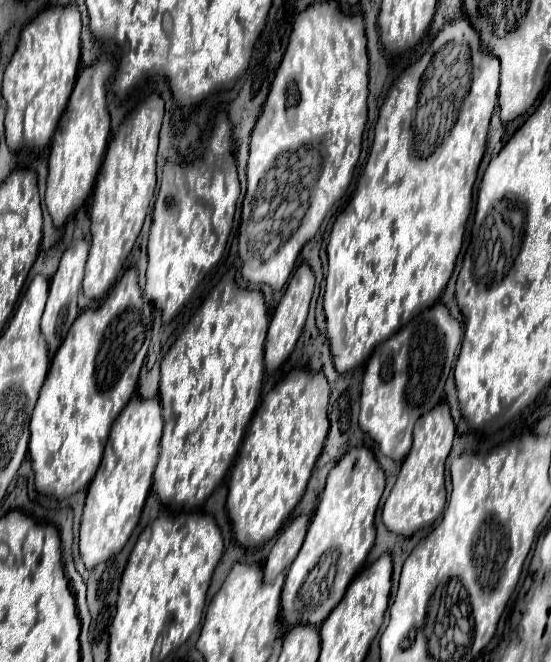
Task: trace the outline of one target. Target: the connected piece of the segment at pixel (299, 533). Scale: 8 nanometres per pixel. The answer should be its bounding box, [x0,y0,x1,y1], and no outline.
[265,514,311,582]

